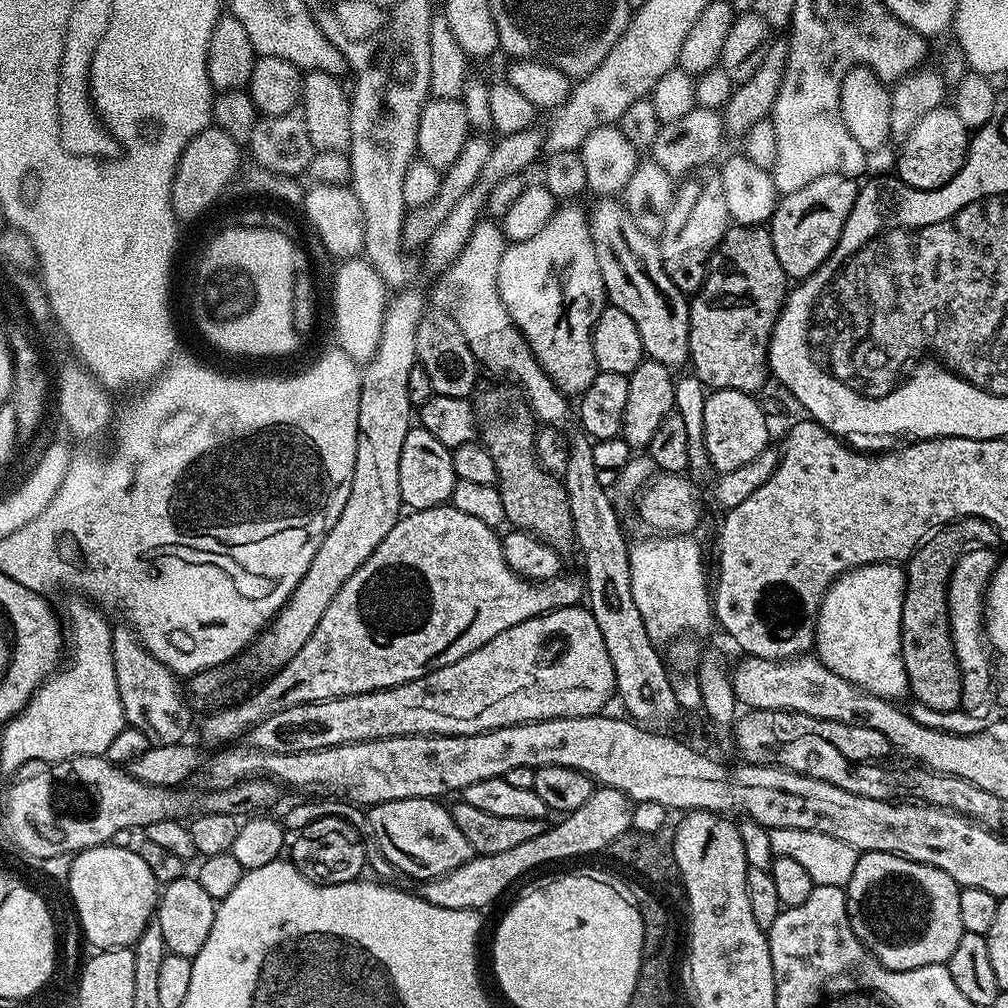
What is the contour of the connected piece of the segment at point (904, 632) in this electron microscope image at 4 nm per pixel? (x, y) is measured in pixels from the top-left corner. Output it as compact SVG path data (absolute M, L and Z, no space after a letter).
M969 514L962 520L945 523L939 530L933 531L906 561L900 623L903 664L909 693L917 703L932 710L954 712L964 702L961 698L961 670L957 664L948 613L948 583L952 571L969 546L996 539L996 527L992 523Z

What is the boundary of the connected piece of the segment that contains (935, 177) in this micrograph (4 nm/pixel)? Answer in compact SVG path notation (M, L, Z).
M941 106L930 110L918 126L914 126L914 131L910 133L910 138L906 138L900 145L900 157L896 160L895 175L899 180L908 184L912 188L921 188L927 192L931 188L940 188L964 164L968 156L968 142L970 139L970 129L962 126L958 119L958 114L951 106Z

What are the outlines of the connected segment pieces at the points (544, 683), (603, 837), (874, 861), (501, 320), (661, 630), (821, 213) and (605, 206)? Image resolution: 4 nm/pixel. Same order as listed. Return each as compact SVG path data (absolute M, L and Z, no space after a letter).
M584 606L559 608L526 622L518 622L518 626L510 626L510 630L502 630L502 634L490 638L486 646L478 646L478 650L466 654L466 658L458 658L458 662L450 662L450 666L442 666L422 678L377 692L278 710L278 714L270 714L270 718L250 729L246 740L251 747L263 752L290 754L391 736L473 736L506 726L527 724L529 720L599 716L607 709L604 707L615 692L614 666L606 642L602 642L602 630L598 630L594 614Z
M603 786L597 787L593 791L592 797L586 802L582 802L582 806L578 806L578 810L567 813L563 817L561 824L545 827L542 834L538 834L538 838L530 838L530 842L522 842L522 846L514 846L514 850L505 850L503 854L486 854L485 856L476 854L471 860L465 862L462 866L458 866L454 870L450 870L446 874L436 876L432 880L423 881L419 885L418 895L423 900L430 902L434 906L442 906L446 910L484 910L487 904L492 904L519 876L524 876L527 872L532 872L535 868L540 868L543 864L552 864L555 860L568 860L571 856L588 856L591 852L600 852L611 849L614 838L618 838L618 834L629 831L632 827L632 801L629 796L622 794L613 788Z
M865 852L858 858L854 874L846 885L850 926L880 963L895 972L914 970L918 966L947 964L950 954L954 954L954 946L958 946L958 938L962 938L965 932L962 913L958 910L960 889L950 874L929 864L885 852Z
M481 218L481 220L479 220L479 222L477 222L477 224L474 226L474 230L470 234L470 240L466 242L464 249L460 254L458 254L456 261L454 261L453 264L448 265L447 268L443 269L443 271L441 271L439 275L437 275L440 277L438 277L437 280L432 284L432 296L430 292L430 300L431 303L432 300L434 303L436 303L434 305L437 309L439 309L439 311L444 312L458 324L458 329L462 330L462 335L464 338L466 338L466 342L469 343L469 348L476 357L481 369L489 368L489 370L492 371L496 376L509 376L509 378L513 380L509 381L511 381L511 383L515 385L517 389L519 389L524 399L528 401L528 407L531 408L533 416L536 417L537 421L539 421L541 425L561 426L560 424L564 424L568 420L568 404L570 404L569 397L560 392L558 390L558 386L554 386L554 382L546 374L546 370L542 370L542 366L540 365L540 363L538 363L538 361L536 361L536 356L530 350L530 346L526 342L526 338L522 335L522 333L520 333L518 326L510 318L510 314L506 310L506 306L502 306L502 298L498 294L498 262L502 262L502 254L504 253L505 247L506 241L504 239L503 227L501 227L501 225L497 223L495 219Z
M656 534L653 535L651 538L648 539L652 539L652 540L640 540L635 543L633 543L631 545L631 547L629 547L628 553L630 554L630 590L634 590L634 603L636 603L638 605L638 614L642 614L642 622L646 622L646 634L650 634L650 638L652 639L653 644L657 645L657 646L668 646L671 645L673 640L679 640L681 638L687 637L689 634L696 634L696 633L692 633L692 632L704 632L707 630L708 627L713 627L714 624L714 609L712 606L712 597L710 595L710 580L708 577L708 580L706 577L704 577L704 556L702 553L700 553L700 544L698 541L696 541L697 537L695 535L692 534Z
M826 174L826 178L818 178L802 186L802 190L794 190L794 194L779 197L770 231L774 254L778 254L778 262L782 262L782 270L789 281L805 280L830 258L859 192L860 184L853 177Z
M600 198L595 202L592 212L590 208L587 213L588 229L594 242L594 254L598 254L598 270L602 270L607 303L634 318L634 326L638 326L638 334L642 334L647 359L680 370L683 364L685 367L689 363L689 297L670 282L670 274L666 274L666 266L662 266L659 243L638 230L623 203L616 198Z

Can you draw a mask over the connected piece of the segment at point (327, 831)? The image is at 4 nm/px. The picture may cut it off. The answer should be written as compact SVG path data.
M318 818L318 822L310 822L310 826L295 833L293 840L296 841L290 844L290 863L316 884L345 884L365 875L365 837L360 836L350 822L342 822L342 818Z

